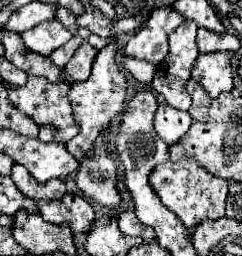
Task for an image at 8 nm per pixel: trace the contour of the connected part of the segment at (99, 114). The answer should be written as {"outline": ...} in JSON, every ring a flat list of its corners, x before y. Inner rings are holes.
{"outline":[[116,43,106,45,94,59,92,65,92,75,88,81,84,83,74,83,68,99,72,103,74,109,74,117,80,125,80,133,66,143,66,149,82,163,84,159,94,155,94,147,96,147,96,139,102,131,106,131,110,127,110,121,114,119,114,115,118,115,124,109,124,99,126,99,126,77,120,71,120,67,114,61,116,55]]}

